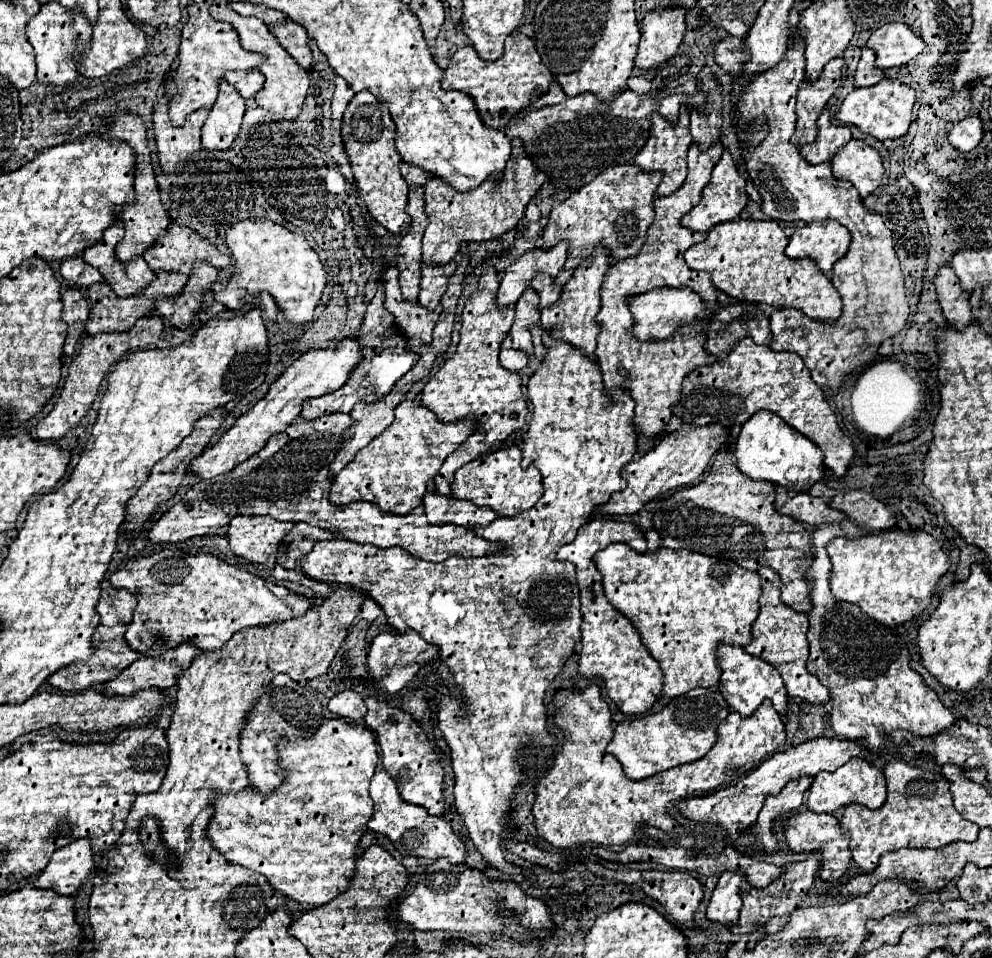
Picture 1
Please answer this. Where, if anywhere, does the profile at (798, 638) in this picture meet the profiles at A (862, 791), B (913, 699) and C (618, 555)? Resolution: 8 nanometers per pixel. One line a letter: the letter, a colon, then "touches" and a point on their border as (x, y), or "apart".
A: apart
B: touches (807, 660)
C: touches (758, 608)

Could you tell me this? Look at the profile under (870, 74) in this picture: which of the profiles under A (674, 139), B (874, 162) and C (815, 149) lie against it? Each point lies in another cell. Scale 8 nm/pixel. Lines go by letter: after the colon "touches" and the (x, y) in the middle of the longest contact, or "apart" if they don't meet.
A: apart
B: apart
C: apart

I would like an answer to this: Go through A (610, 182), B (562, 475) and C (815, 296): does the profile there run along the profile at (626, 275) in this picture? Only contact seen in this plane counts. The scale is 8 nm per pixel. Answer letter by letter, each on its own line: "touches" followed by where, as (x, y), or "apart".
A: touches (645, 233)
B: touches (619, 388)
C: touches (699, 270)

